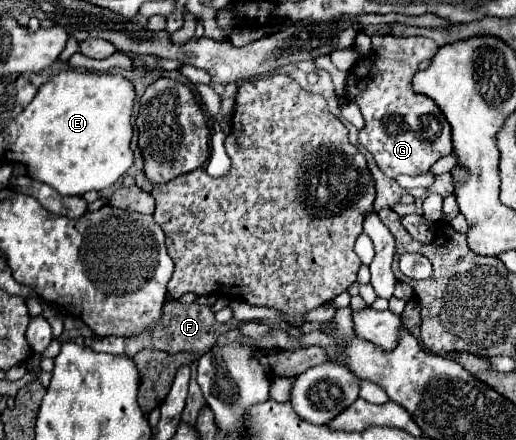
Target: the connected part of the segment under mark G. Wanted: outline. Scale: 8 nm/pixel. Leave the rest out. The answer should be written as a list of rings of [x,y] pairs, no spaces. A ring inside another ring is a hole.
[[[373,36],[373,52],[351,68],[347,80],[347,98],[349,102],[359,104],[365,118],[365,128],[359,132],[359,144],[373,154],[381,172],[389,178],[397,178],[399,174],[423,174],[435,160],[453,152],[451,126],[443,118],[439,106],[435,106],[431,98],[411,90],[411,78],[418,71],[419,64],[431,59],[435,52],[437,44],[425,36]],[[363,68],[367,74],[371,74],[371,80],[369,76],[365,78],[365,90]]]

